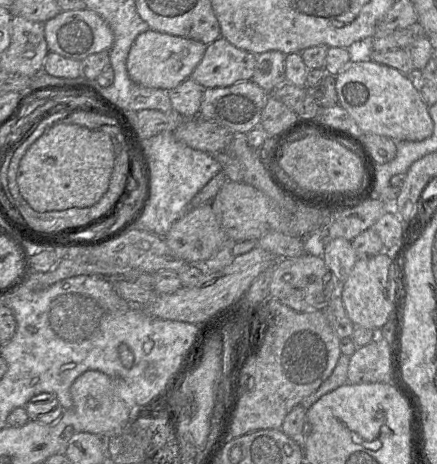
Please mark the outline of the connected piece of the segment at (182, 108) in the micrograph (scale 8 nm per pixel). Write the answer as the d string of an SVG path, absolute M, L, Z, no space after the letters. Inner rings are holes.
M189 77L177 87L169 90L172 108L184 118L198 116L205 89L208 88L202 87Z

